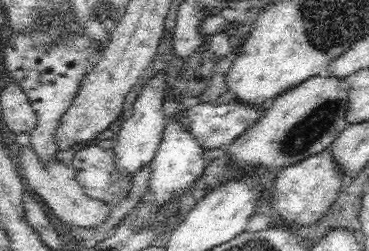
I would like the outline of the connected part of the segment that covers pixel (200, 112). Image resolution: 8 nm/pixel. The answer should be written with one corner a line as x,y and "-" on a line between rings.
226,98
216,103
200,103
183,112
183,125
190,131
197,143
204,150
212,148
226,148
231,145
242,133
245,133
262,116
266,104
244,104
237,98

